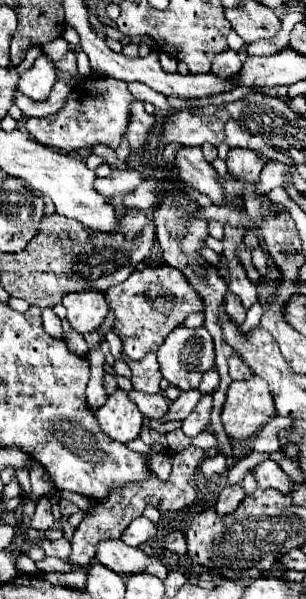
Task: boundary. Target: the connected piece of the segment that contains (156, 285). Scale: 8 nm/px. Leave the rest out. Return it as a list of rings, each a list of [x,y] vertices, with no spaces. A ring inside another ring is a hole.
[[[162,265],[158,269],[144,267],[142,271],[134,271],[124,283],[118,283],[106,291],[106,301],[116,313],[114,329],[124,343],[124,353],[134,361],[144,359],[146,353],[158,351],[166,335],[176,329],[190,313],[204,311],[202,297],[198,295],[198,291],[194,291],[184,273],[168,265]]]

